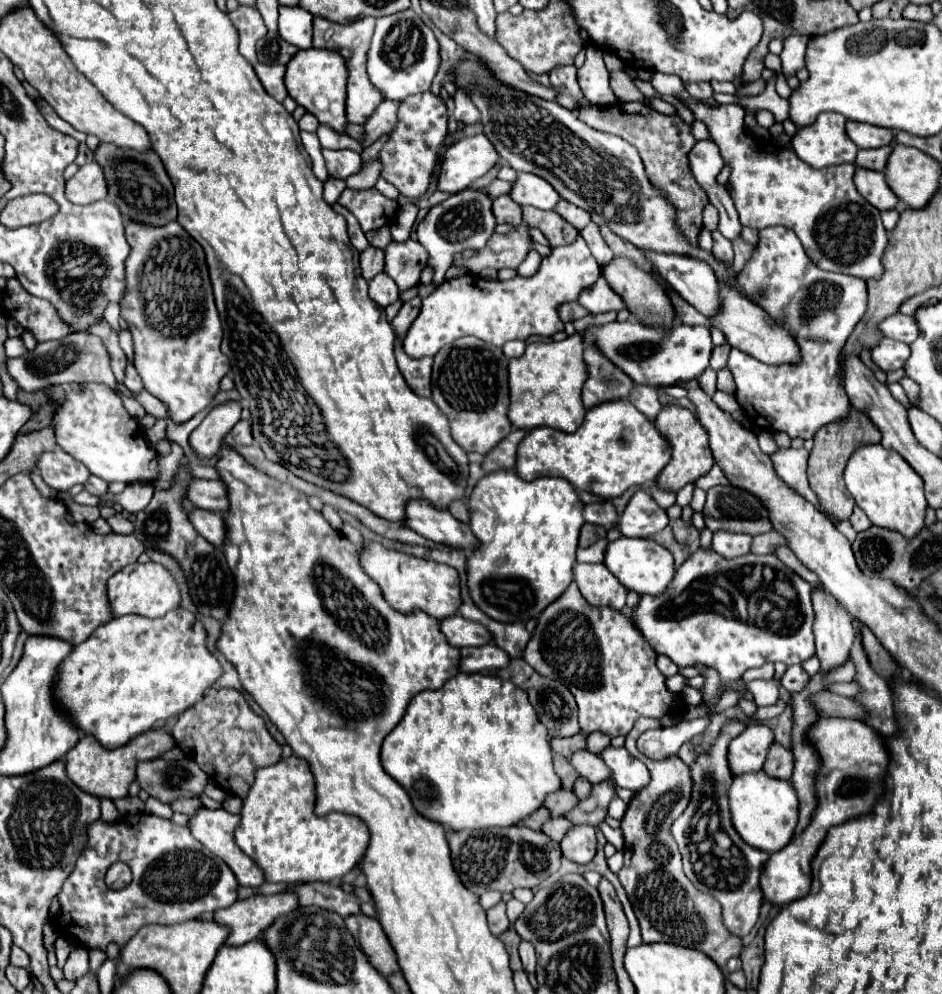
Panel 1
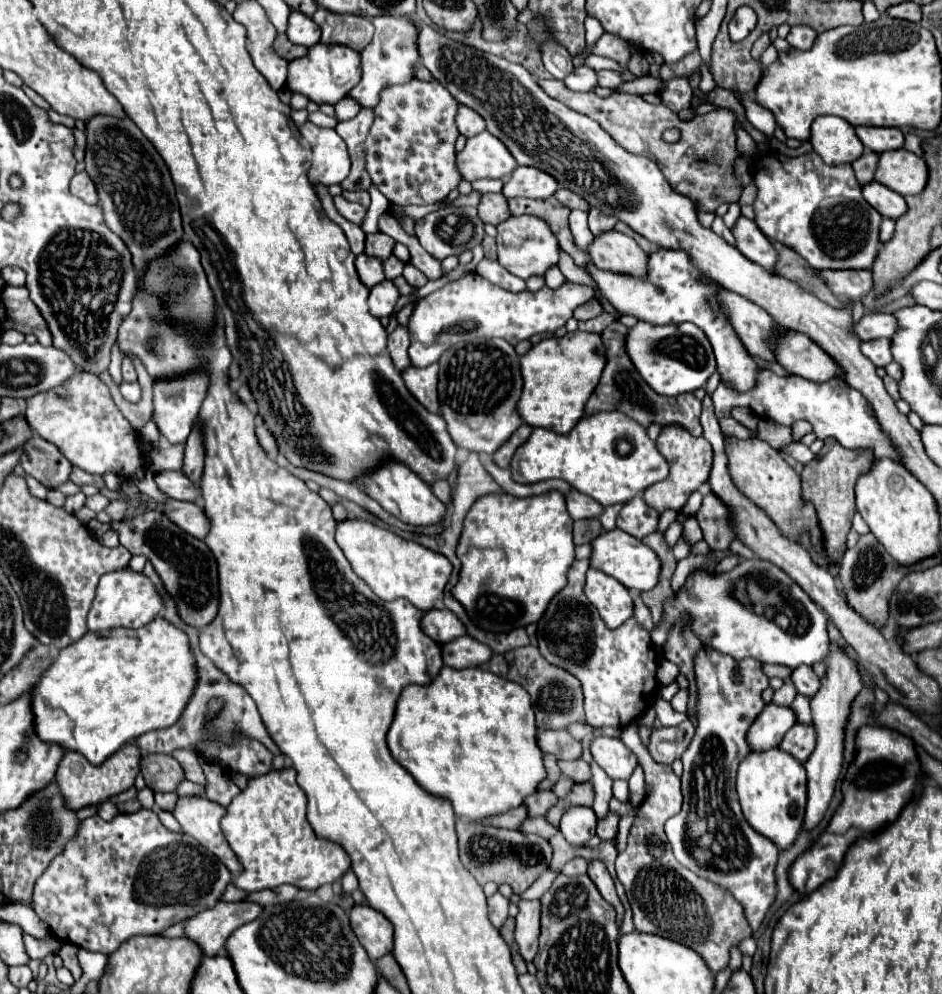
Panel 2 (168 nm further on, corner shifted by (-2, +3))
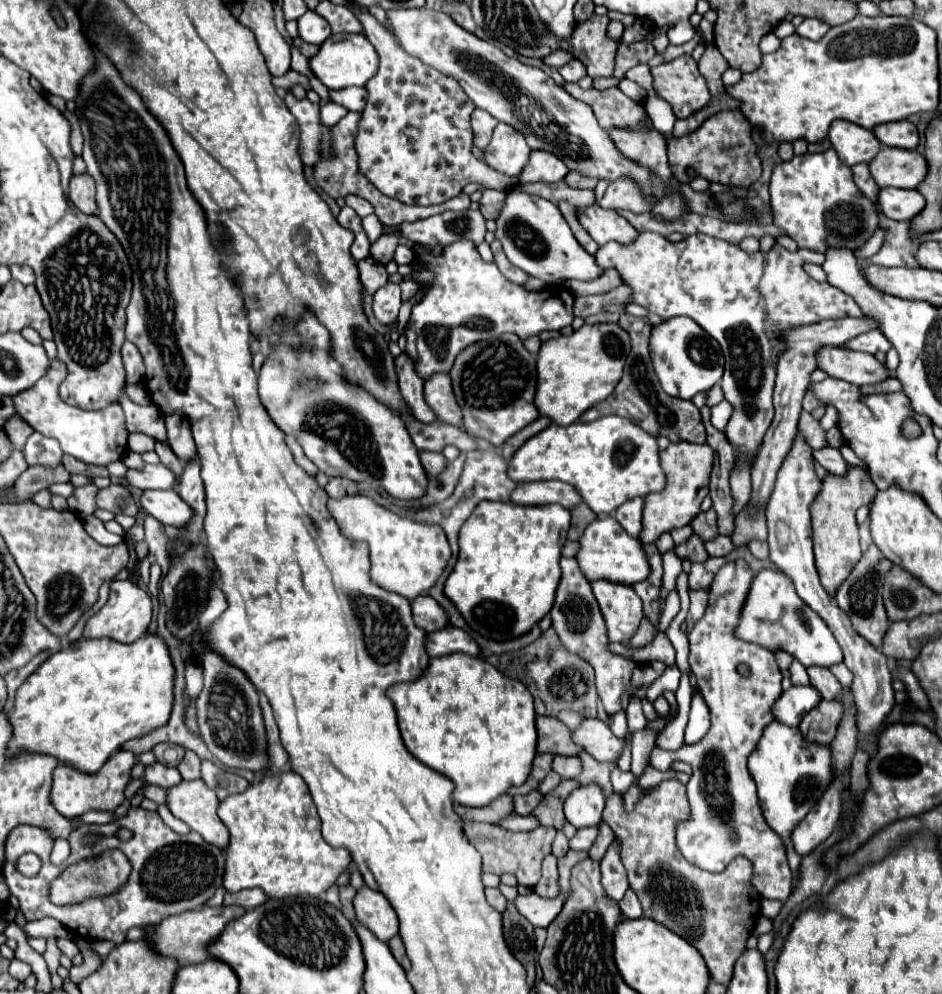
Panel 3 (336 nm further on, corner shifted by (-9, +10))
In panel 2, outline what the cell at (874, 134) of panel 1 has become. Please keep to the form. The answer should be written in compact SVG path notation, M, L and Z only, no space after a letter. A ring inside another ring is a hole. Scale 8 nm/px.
M856 127L856 135L864 143L864 147L874 153L884 153L890 149L900 149L904 145L904 135L900 129L884 129L884 127Z

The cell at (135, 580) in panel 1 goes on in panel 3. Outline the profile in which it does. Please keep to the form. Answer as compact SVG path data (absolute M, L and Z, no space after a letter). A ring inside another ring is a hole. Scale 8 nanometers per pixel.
M113 580L109 586L107 604L87 620L83 636L85 638L107 636L119 642L135 642L139 636L145 634L151 622L151 616L153 616L153 602L151 602L151 596L143 588L139 588L133 580Z

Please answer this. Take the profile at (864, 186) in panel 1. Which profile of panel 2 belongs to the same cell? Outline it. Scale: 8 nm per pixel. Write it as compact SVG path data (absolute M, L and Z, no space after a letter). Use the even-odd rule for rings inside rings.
M872 181L868 183L864 189L864 199L882 215L882 217L890 217L890 219L898 219L906 213L906 201L902 195L890 191L888 187L882 187L880 183Z

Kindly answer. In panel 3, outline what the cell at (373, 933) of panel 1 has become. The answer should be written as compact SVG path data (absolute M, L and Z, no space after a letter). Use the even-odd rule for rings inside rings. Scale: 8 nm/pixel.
M363 886L357 892L353 906L355 906L357 922L361 922L365 928L369 928L379 940L389 942L393 936L397 936L397 932L399 932L397 914L381 892L375 892L375 890Z

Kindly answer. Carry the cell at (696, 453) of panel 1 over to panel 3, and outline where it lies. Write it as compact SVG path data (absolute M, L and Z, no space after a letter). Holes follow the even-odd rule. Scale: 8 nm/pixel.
M669 444L667 450L661 452L661 466L665 468L667 486L661 492L653 492L645 496L643 506L643 532L639 540L643 544L655 542L663 532L671 532L673 528L681 528L689 524L697 514L703 498L709 494L709 472L713 468L713 450L707 444Z

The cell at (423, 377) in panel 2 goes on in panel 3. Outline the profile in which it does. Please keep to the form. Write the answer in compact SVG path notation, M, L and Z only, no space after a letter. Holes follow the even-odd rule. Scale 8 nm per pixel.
M437 372L429 380L425 380L423 396L425 396L425 402L429 404L429 408L433 408L433 412L437 414L439 420L453 424L453 426L461 426L461 410L455 402L449 374Z

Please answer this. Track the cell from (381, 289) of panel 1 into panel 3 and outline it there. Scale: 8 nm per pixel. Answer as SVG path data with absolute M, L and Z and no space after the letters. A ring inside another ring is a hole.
M387 282L373 294L373 314L381 324L393 324L401 306L399 284Z

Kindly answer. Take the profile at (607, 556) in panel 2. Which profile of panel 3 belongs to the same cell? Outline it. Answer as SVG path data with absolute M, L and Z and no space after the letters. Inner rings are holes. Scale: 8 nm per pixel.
M613 516L591 522L579 542L581 542L581 550L577 554L577 560L589 580L605 578L611 582L635 584L649 578L651 564L647 560L647 552L641 540L633 540L633 536L629 536Z

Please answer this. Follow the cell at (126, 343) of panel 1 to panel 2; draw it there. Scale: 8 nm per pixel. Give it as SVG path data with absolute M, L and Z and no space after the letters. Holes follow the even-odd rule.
M128 355L138 371L138 383L142 387L142 399L138 403L127 402L120 393L120 387L117 386L110 377L108 371L100 375L100 379L104 381L111 392L111 395L116 403L118 409L122 411L122 415L132 423L132 427L136 431L140 431L154 415L154 407L152 407L152 379L146 373L146 369L142 369L142 365L138 363L138 359L134 359L134 355Z

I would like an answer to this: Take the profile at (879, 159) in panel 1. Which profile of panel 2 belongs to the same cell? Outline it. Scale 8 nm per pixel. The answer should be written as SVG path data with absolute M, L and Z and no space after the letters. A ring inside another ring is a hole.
M866 149L864 155L852 163L854 175L856 175L856 179L858 179L858 183L862 187L868 185L870 181L874 181L874 167L876 167L876 163L878 163L878 155L874 151L870 151L870 149Z

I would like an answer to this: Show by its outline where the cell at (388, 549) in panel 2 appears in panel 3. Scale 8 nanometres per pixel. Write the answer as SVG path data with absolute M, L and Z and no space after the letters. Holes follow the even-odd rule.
M345 496L341 500L329 500L327 506L347 540L365 542L369 546L369 576L377 586L415 600L417 596L427 594L443 574L451 558L451 548L439 526L417 524L401 518L375 504L367 496Z

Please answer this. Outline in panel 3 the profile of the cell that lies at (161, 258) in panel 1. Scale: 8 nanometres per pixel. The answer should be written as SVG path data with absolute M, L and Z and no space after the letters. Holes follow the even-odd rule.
M169 412L165 416L165 426L167 426L167 442L171 450L181 458L181 460L191 460L197 456L193 436L189 432L189 420L181 416L181 412Z

